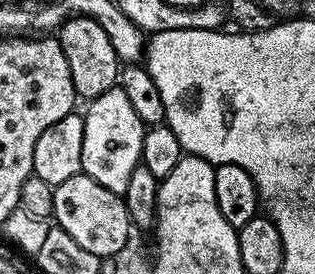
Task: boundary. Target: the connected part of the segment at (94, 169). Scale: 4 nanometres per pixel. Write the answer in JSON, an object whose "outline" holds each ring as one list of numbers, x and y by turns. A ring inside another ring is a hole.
{"outline":[[119,85,111,86,102,92,102,96,91,99,87,106,88,110,83,111,84,135,80,169,98,180,102,188,110,188,110,192,122,196,126,192,126,184,130,184,134,168,141,165,142,140,146,127]]}

